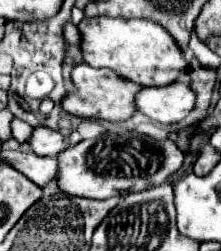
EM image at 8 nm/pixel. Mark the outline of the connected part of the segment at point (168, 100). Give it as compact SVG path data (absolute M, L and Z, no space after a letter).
M172 83L166 87L144 87L138 93L136 107L152 121L162 125L180 123L196 107L196 93L188 83Z

